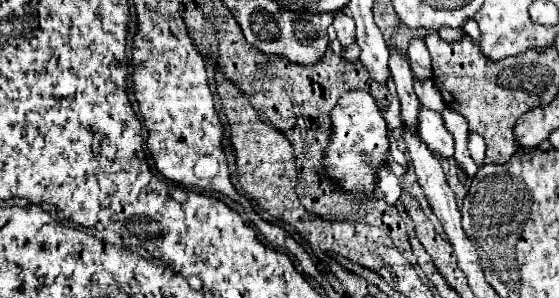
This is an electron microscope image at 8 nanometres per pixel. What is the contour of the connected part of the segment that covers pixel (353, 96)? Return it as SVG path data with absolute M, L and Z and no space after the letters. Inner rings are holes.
M364 89L344 93L332 109L332 139L326 149L324 169L346 191L372 191L378 163L388 159L388 131L374 97Z

